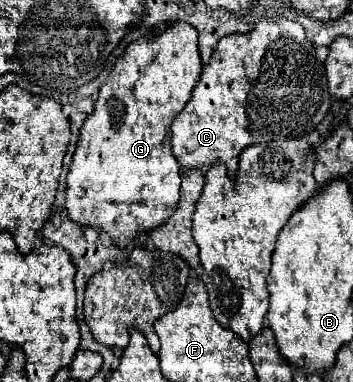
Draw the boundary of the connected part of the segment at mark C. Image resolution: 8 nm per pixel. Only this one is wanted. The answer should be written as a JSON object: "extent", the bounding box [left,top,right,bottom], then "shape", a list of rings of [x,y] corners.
{"extent":[171,16,331,178],"shape":[[[283,16],[263,18],[251,32],[227,34],[215,46],[209,64],[203,68],[203,74],[193,88],[191,100],[171,124],[173,154],[185,168],[207,168],[215,160],[221,160],[227,166],[227,174],[233,178],[239,154],[245,146],[285,138],[303,138],[321,124],[329,106],[331,94],[327,88],[325,66],[315,58],[315,46],[307,44],[303,26]]]}

